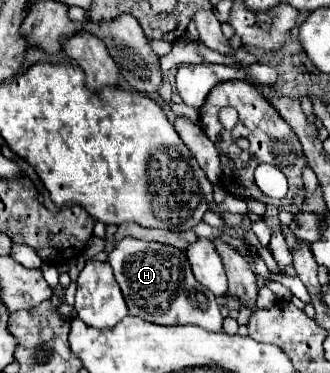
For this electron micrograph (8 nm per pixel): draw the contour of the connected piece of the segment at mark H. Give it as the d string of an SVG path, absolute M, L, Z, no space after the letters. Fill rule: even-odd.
M124 237L114 251L108 253L108 263L114 269L130 315L156 325L198 325L206 331L222 331L222 315L216 297L194 279L184 251L172 245Z

